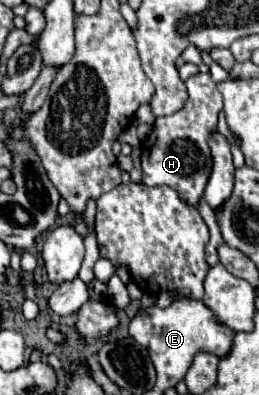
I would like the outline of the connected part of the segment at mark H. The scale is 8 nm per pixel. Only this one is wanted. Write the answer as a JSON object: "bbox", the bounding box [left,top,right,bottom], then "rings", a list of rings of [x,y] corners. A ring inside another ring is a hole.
{"bbox":[142,73,222,207],"rings":[[[198,73],[185,81],[188,103],[168,117],[158,117],[146,141],[142,141],[142,183],[148,187],[168,185],[178,191],[180,199],[198,207],[212,169],[212,153],[208,147],[210,133],[216,131],[218,113],[222,111],[222,95],[210,73]]]}

